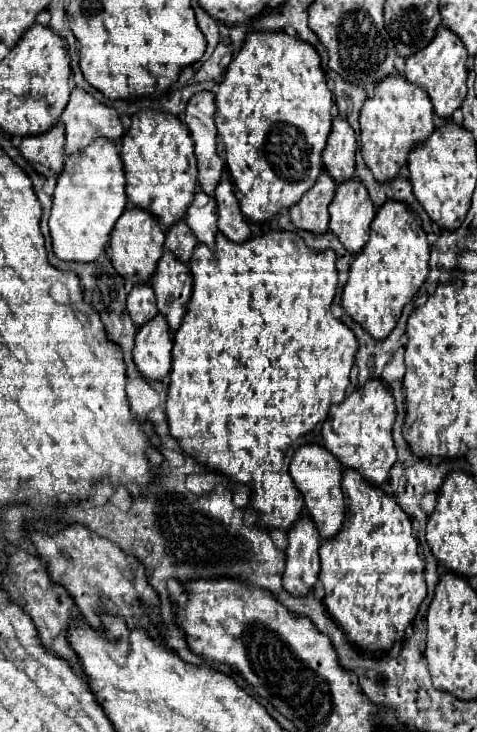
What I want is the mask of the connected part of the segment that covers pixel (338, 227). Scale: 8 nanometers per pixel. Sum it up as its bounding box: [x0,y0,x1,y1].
[330,178,376,252]

